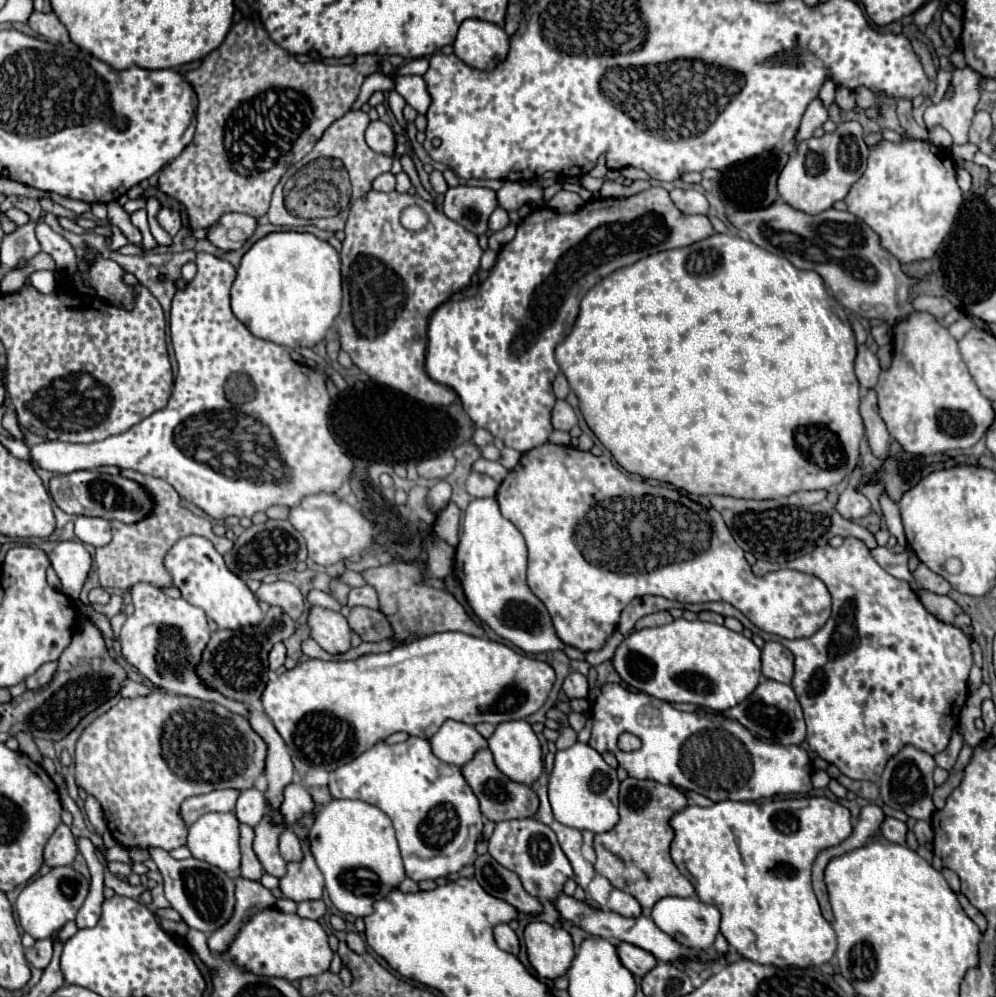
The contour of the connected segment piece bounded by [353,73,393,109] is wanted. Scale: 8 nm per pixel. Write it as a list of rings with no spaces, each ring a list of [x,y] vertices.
[[[373,73],[373,75],[369,75],[369,77],[365,79],[365,83],[363,83],[363,89],[361,89],[357,101],[353,103],[353,109],[361,109],[361,105],[367,103],[369,97],[371,97],[375,91],[391,91],[391,89],[393,89],[393,79],[391,79],[391,77],[387,77],[387,75],[383,75],[383,73]]]

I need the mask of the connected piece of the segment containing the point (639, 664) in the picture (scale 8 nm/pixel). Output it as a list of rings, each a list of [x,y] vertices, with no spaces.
[[[675,619],[661,627],[633,631],[617,647],[613,665],[621,679],[657,699],[693,703],[717,713],[743,703],[761,679],[761,649],[725,625]]]

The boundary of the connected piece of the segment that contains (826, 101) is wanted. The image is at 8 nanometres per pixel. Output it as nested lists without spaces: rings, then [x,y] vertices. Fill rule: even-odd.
[[[827,75],[825,83],[823,83],[821,91],[819,91],[819,97],[821,97],[821,101],[823,101],[823,105],[825,105],[825,108],[827,109],[829,108],[829,105],[833,103],[833,99],[835,99],[835,83],[833,83],[831,75]]]

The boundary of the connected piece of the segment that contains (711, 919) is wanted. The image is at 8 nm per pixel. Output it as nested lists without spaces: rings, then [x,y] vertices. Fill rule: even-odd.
[[[663,897],[661,901],[655,903],[653,907],[653,921],[655,925],[671,935],[677,943],[683,943],[683,947],[695,947],[695,951],[705,951],[709,947],[713,947],[715,937],[719,933],[719,909],[715,905],[707,905],[701,903],[697,897]]]

